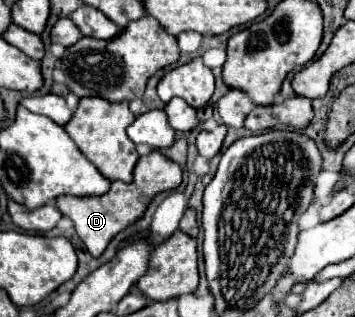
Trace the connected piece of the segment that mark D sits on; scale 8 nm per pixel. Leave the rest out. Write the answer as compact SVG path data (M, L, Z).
M152 150L148 156L142 156L138 162L136 162L136 168L134 168L134 180L130 184L126 182L112 182L110 184L110 190L102 196L96 196L96 198L72 198L72 196L60 196L56 200L56 208L68 216L72 222L74 222L74 228L76 228L76 234L82 238L82 242L86 244L88 252L92 256L100 256L104 252L104 248L108 246L108 242L120 232L124 230L130 222L138 220L148 202L154 198L156 192L162 192L162 190L174 190L178 184L182 182L182 170L176 162L164 158L160 152Z

